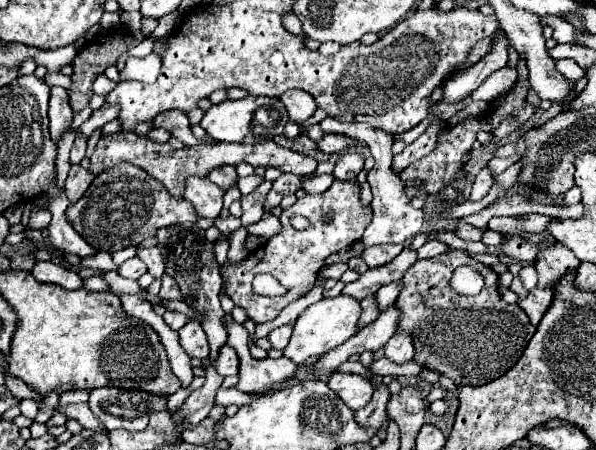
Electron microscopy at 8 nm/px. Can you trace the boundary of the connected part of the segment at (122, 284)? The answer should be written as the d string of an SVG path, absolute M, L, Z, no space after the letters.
M114 270L102 272L102 274L100 274L100 278L108 284L110 292L114 292L114 294L118 294L118 296L132 294L132 296L138 296L138 298L146 300L146 298L144 298L144 294L146 294L146 292L140 288L140 284L138 284L136 280L126 280L126 278L122 278L118 272L114 272Z

